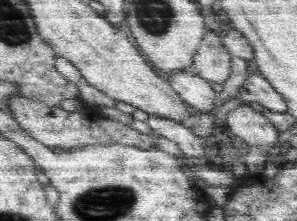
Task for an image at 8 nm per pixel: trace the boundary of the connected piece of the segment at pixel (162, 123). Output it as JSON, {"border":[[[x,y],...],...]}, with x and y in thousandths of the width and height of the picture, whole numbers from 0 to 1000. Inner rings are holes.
{"border":[[[508,516],[498,520],[492,552],[525,620],[562,620],[596,647],[623,710],[670,724],[670,706],[690,688],[677,624],[643,588],[643,575]]]}

